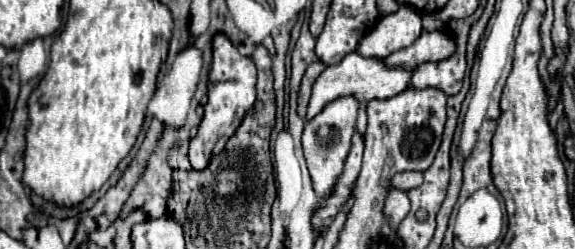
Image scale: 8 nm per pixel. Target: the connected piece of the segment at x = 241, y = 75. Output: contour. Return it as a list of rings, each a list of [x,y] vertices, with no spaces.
[[[219,33],[214,37],[214,59],[210,69],[210,91],[208,103],[204,107],[204,119],[198,127],[196,137],[190,141],[188,159],[192,167],[206,169],[212,155],[218,155],[234,131],[240,127],[246,111],[256,101],[256,67],[250,57],[240,55],[226,35]]]

